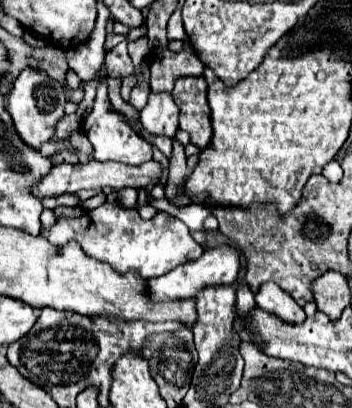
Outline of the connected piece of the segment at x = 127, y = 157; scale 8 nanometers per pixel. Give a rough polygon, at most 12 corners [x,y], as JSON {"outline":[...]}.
{"outline":[[99,84],[81,128],[99,162],[129,166],[153,158],[149,142],[109,112]]}

